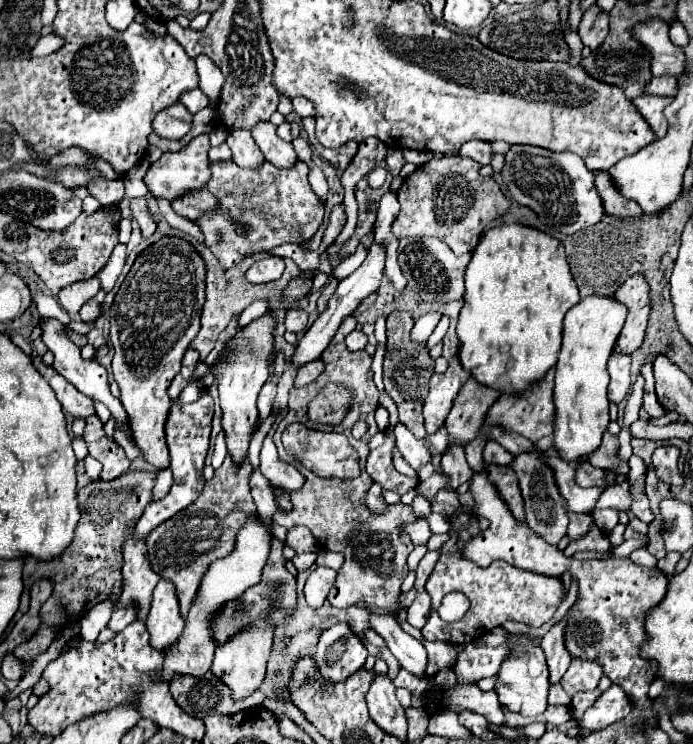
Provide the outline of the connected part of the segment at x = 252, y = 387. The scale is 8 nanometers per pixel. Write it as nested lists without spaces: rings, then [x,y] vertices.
[[[261,316],[259,320],[247,324],[229,344],[227,356],[221,360],[217,368],[209,368],[205,362],[198,362],[193,374],[193,378],[203,378],[207,372],[213,372],[217,382],[219,382],[219,400],[221,400],[221,426],[225,432],[225,444],[227,444],[227,454],[233,458],[237,466],[243,464],[249,448],[249,440],[255,432],[259,414],[257,414],[257,396],[261,386],[269,378],[269,366],[271,366],[271,354],[273,354],[273,332],[275,318],[273,316]]]

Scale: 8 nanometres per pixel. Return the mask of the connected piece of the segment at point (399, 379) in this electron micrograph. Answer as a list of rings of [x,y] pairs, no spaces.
[[[391,312],[387,316],[387,354],[383,362],[383,382],[385,390],[389,396],[415,396],[415,412],[409,408],[401,410],[403,420],[413,428],[415,426],[415,436],[423,438],[425,428],[421,420],[421,404],[425,400],[425,392],[429,390],[429,378],[435,372],[435,360],[429,356],[427,342],[415,342],[411,340],[411,328],[415,320],[411,312]]]

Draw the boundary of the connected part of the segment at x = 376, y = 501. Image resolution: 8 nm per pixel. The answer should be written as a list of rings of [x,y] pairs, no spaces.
[[[373,484],[371,488],[369,488],[369,492],[367,492],[367,506],[373,510],[373,512],[385,512],[385,508],[387,508],[387,502],[383,500],[383,496],[381,496],[381,484]]]

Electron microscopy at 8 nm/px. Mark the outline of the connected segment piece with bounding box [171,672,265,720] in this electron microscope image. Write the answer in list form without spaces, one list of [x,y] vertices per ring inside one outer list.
[[[207,672],[205,678],[175,676],[171,696],[189,716],[197,716],[201,720],[211,714],[235,714],[245,708],[261,706],[265,700],[261,690],[255,690],[245,700],[233,700],[229,688],[211,672]]]

